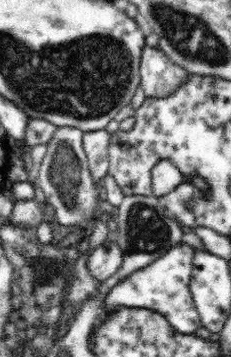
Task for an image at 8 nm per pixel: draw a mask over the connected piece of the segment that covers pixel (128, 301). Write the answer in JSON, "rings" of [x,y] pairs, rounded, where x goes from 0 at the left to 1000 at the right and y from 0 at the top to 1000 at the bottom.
{"rings":[[[797,681],[749,689],[697,723],[498,796],[463,818],[455,871],[442,882],[472,880],[498,863],[636,863],[701,880],[766,930],[805,938],[844,936],[844,924],[874,908],[823,815],[840,706],[840,695]]]}

